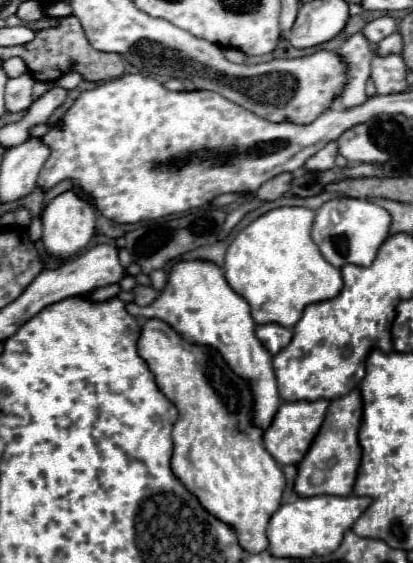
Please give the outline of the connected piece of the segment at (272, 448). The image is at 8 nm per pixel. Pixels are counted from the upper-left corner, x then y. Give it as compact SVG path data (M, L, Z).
M315 400L315 402L283 402L273 418L273 424L265 430L263 442L267 452L275 458L277 464L299 464L307 454L313 438L317 436L321 422L325 420L329 400Z

